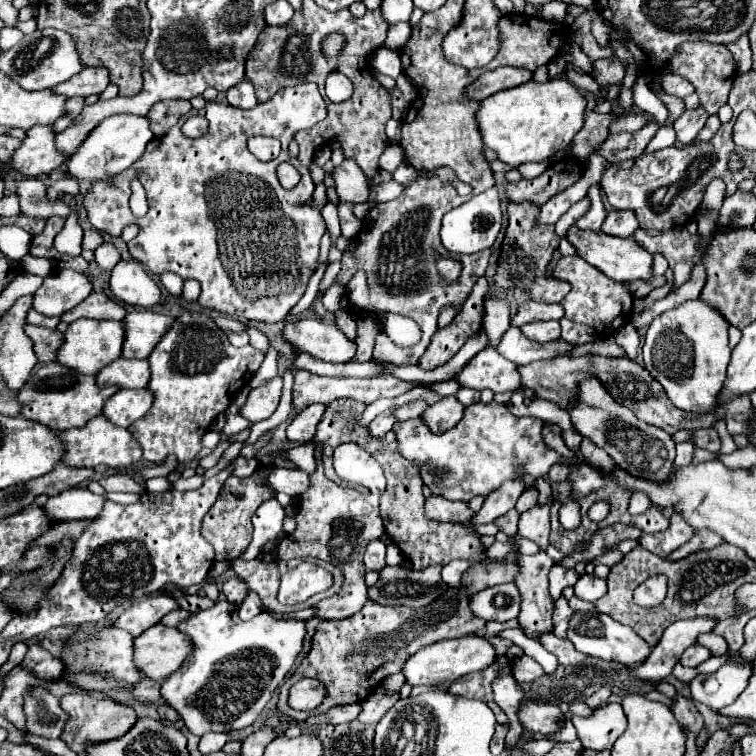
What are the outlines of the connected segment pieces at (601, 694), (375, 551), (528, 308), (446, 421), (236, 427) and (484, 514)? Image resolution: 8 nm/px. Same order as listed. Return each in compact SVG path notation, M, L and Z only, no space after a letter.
M604 686L604 688L600 688L598 692L594 692L592 696L588 696L586 698L586 706L590 706L592 710L596 710L596 708L600 708L606 700L608 700L608 696L610 696L612 692L610 692L610 688L608 686Z
M382 538L372 540L366 546L366 554L364 554L366 570L382 570L384 568L384 554L386 554L386 542Z
M524 300L518 304L516 314L512 316L512 326L522 326L536 320L560 320L564 316L560 304L540 304L534 300Z
M446 396L440 402L432 404L426 412L424 412L424 420L430 426L432 432L444 432L448 428L452 428L454 424L458 424L458 420L462 420L464 416L464 404L458 402L456 396Z
M248 386L242 388L242 392L238 392L236 400L232 402L232 406L226 410L228 418L226 418L226 426L224 426L222 432L228 436L228 442L234 442L234 436L240 434L242 430L246 430L250 426L248 420L242 420L242 416L238 416L238 408L242 408L242 400L246 400L246 392L248 390L250 390Z
M518 480L502 484L498 490L490 492L490 496L486 496L482 508L472 516L472 524L474 526L488 524L488 522L494 522L496 518L504 516L508 510L514 508L520 494L522 494L522 484L518 484Z

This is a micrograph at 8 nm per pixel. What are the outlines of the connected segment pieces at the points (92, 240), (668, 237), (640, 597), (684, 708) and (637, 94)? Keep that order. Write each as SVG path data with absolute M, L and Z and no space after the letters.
M86 230L84 240L82 240L82 248L84 250L96 250L102 242L104 242L104 238L102 238L102 234L98 230Z
M638 228L632 234L640 246L644 246L650 254L662 254L670 268L674 270L674 278L682 276L688 280L692 266L702 262L702 250L698 250L698 234L690 234L686 228L674 228L668 232L660 230L642 230Z
M652 576L633 592L634 602L646 608L660 606L664 598L666 598L666 576Z
M678 696L676 702L672 704L672 712L676 716L676 720L680 722L682 728L690 730L692 734L700 734L700 730L704 728L704 720L700 716L700 712L696 710L696 706L692 704L692 700L684 698L684 696Z
M638 76L636 82L634 82L632 100L634 100L634 104L636 104L642 112L650 114L656 122L660 122L660 124L666 122L668 110L666 110L666 106L662 104L662 100L650 90L648 80L644 80L644 76Z

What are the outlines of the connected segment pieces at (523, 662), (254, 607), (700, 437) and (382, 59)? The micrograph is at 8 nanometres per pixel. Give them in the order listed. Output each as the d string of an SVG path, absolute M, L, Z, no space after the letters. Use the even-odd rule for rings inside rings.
M526 655L518 656L512 660L512 672L514 672L514 678L518 682L534 682L544 674L542 666Z
M248 592L248 596L246 596L246 600L240 604L240 608L238 608L238 616L242 618L242 620L250 620L250 618L254 618L256 614L260 614L262 612L262 600L258 598L258 594L256 592Z
M710 428L694 430L694 432L692 432L692 444L698 446L698 448L704 448L704 450L708 450L708 452L714 452L714 454L718 454L718 450L720 450L718 432L716 432L716 430L710 430Z
M382 46L378 48L374 54L372 54L372 64L378 72L386 74L386 76L392 76L392 78L398 78L402 74L402 66L400 66L400 56L398 52Z

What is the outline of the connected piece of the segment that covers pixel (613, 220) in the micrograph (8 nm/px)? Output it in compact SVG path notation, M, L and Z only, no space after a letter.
M610 210L602 224L602 232L620 238L630 238L630 232L634 232L634 228L638 228L638 220L632 210Z

